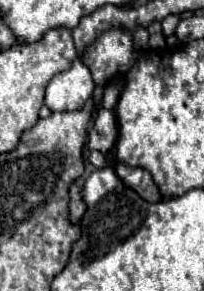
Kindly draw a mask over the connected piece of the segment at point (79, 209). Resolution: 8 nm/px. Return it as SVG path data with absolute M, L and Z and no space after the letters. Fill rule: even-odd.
M71 184L71 186L69 186L69 196L71 196L71 200L69 200L69 220L71 220L73 224L77 224L77 222L81 220L81 216L85 214L87 206L85 206L85 202L81 200L81 188L79 188L77 184Z

